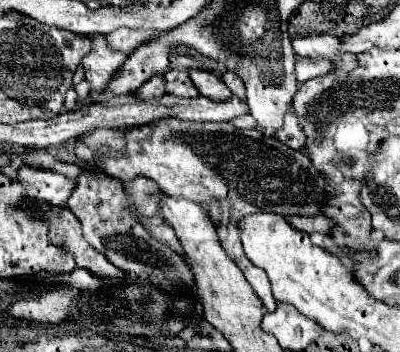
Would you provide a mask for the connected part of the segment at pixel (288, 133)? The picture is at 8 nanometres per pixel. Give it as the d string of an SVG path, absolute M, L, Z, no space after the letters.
M293 112L285 114L285 122L283 126L275 132L275 138L281 140L283 144L287 144L293 150L303 150L305 148L305 134L301 124L297 124L297 116Z

